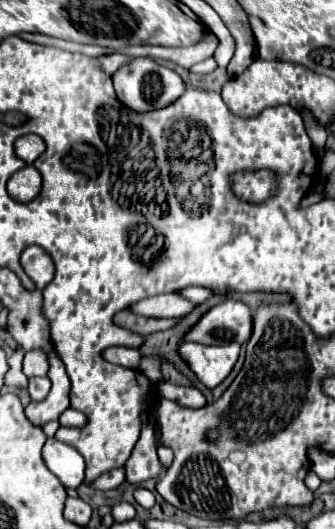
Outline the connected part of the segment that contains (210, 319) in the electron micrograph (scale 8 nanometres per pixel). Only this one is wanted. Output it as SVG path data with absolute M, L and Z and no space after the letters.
M227 300L211 308L197 326L185 336L185 342L223 346L229 342L245 344L253 332L253 312L247 304Z

